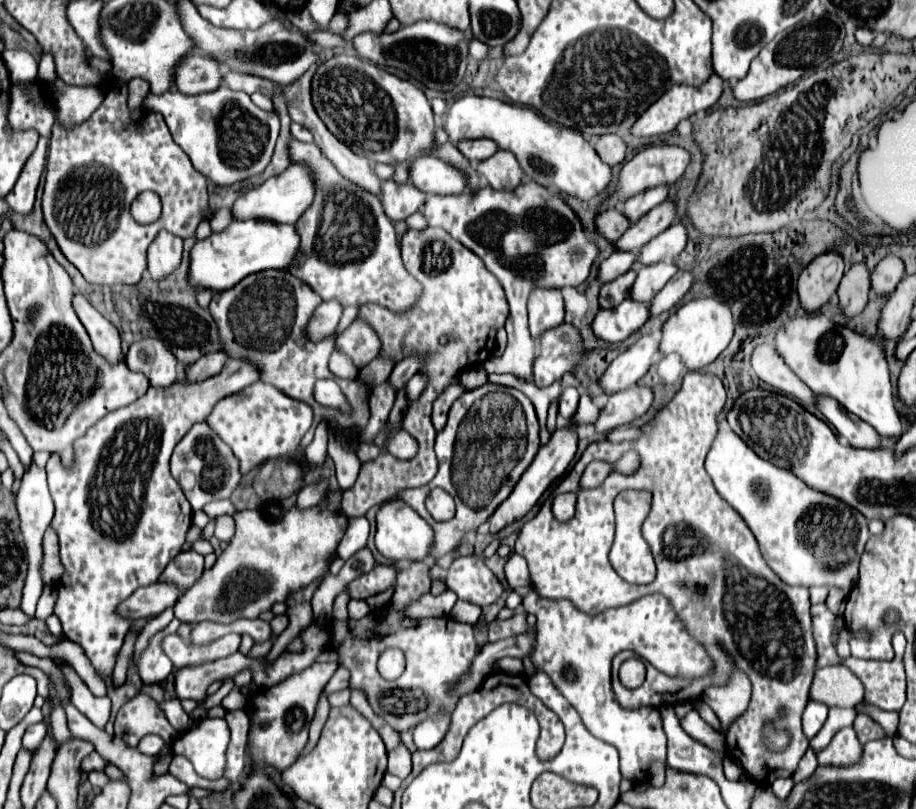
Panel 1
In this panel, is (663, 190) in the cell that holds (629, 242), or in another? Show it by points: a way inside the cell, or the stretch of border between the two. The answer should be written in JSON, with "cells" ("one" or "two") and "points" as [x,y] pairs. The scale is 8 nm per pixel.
{"cells":"two","points":[[632,223],[640,220],[649,210],[652,210],[655,206],[669,198]]}

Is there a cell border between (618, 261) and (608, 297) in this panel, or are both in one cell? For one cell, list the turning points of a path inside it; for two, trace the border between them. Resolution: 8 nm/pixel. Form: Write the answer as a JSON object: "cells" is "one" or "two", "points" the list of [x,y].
{"cells":"two","points":[[603,283],[612,282],[613,280],[615,280],[615,278],[618,278],[619,276],[626,274],[629,270],[636,268]]}

